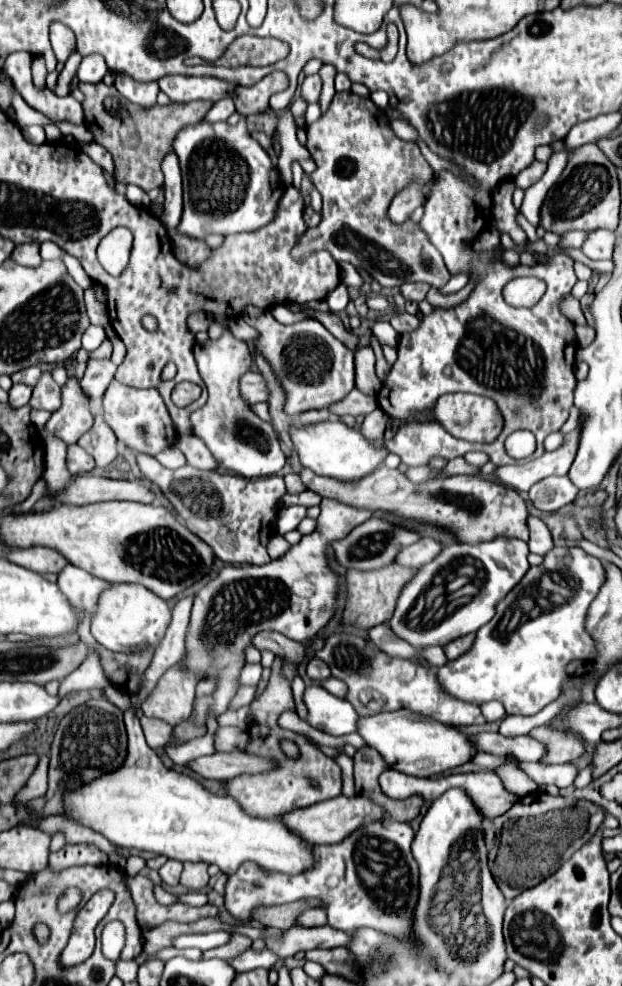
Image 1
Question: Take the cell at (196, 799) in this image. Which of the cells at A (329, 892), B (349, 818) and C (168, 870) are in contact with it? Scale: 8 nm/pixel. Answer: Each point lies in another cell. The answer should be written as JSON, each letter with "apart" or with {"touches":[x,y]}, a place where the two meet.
{"A":{"touches":[277,871]},"B":{"touches":[294,832]},"C":{"touches":[178,860]}}

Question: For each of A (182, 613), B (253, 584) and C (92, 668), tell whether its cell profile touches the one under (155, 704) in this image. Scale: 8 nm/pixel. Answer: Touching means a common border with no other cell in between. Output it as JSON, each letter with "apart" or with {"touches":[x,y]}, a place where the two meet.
{"A":{"touches":[158,680]},"B":{"touches":[193,706]},"C":"apart"}

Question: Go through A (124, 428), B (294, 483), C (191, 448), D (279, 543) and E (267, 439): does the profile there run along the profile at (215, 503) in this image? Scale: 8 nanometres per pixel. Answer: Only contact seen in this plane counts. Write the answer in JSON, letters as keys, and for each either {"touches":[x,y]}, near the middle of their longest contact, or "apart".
{"A":{"touches":[145,453]},"B":{"touches":[285,485]},"C":{"touches":[202,468]},"D":{"touches":[268,552]},"E":{"touches":[247,477]}}

